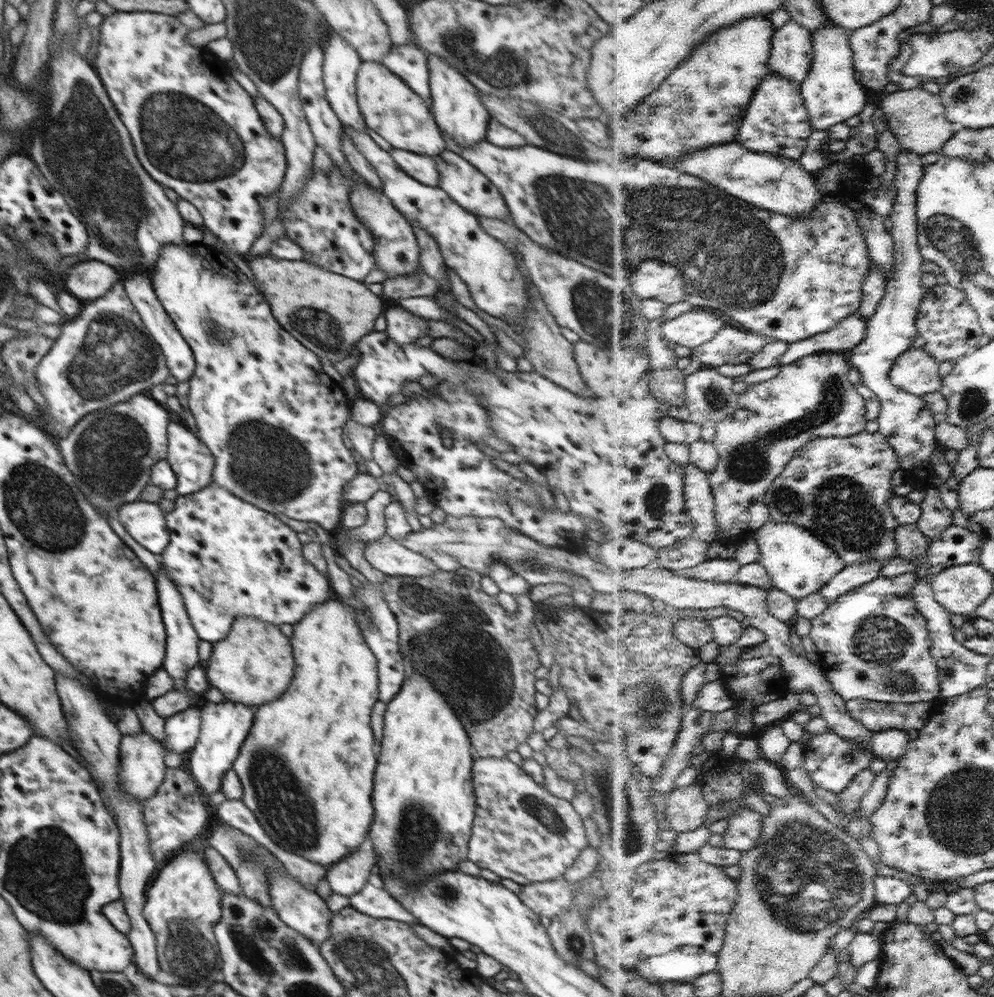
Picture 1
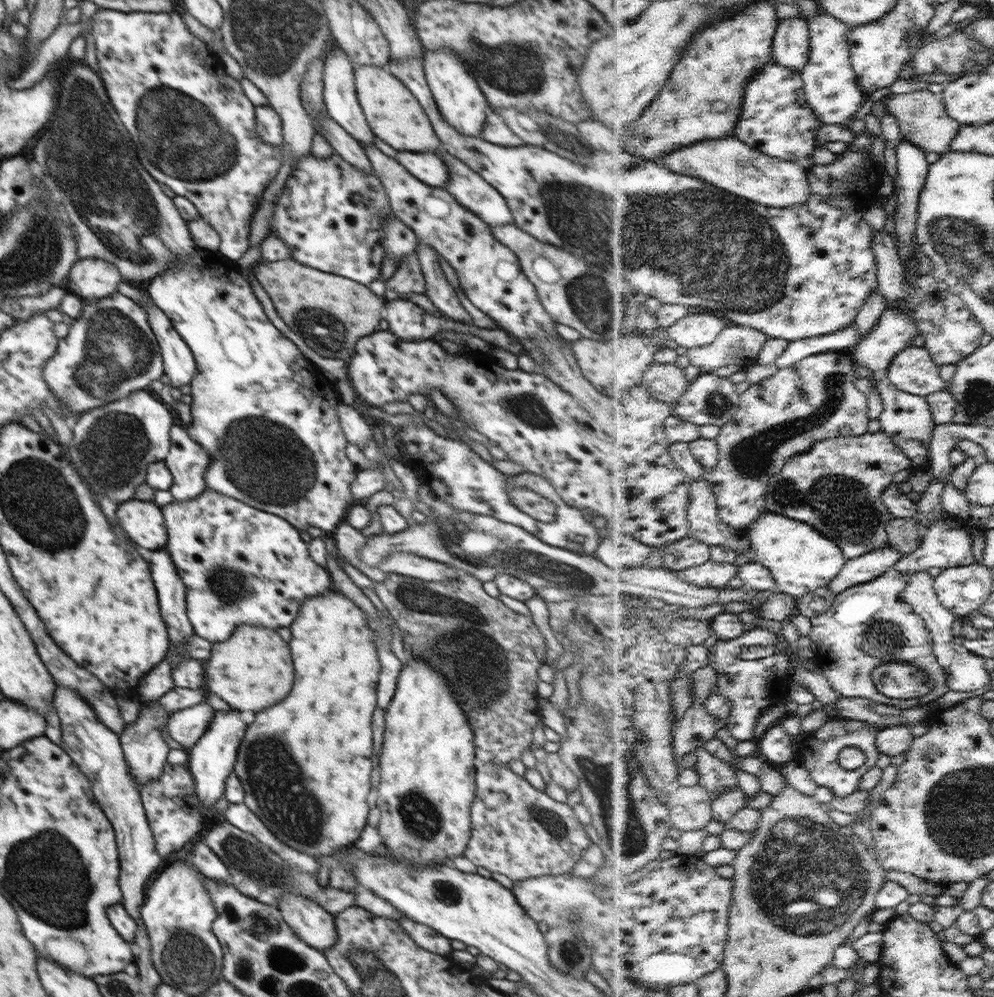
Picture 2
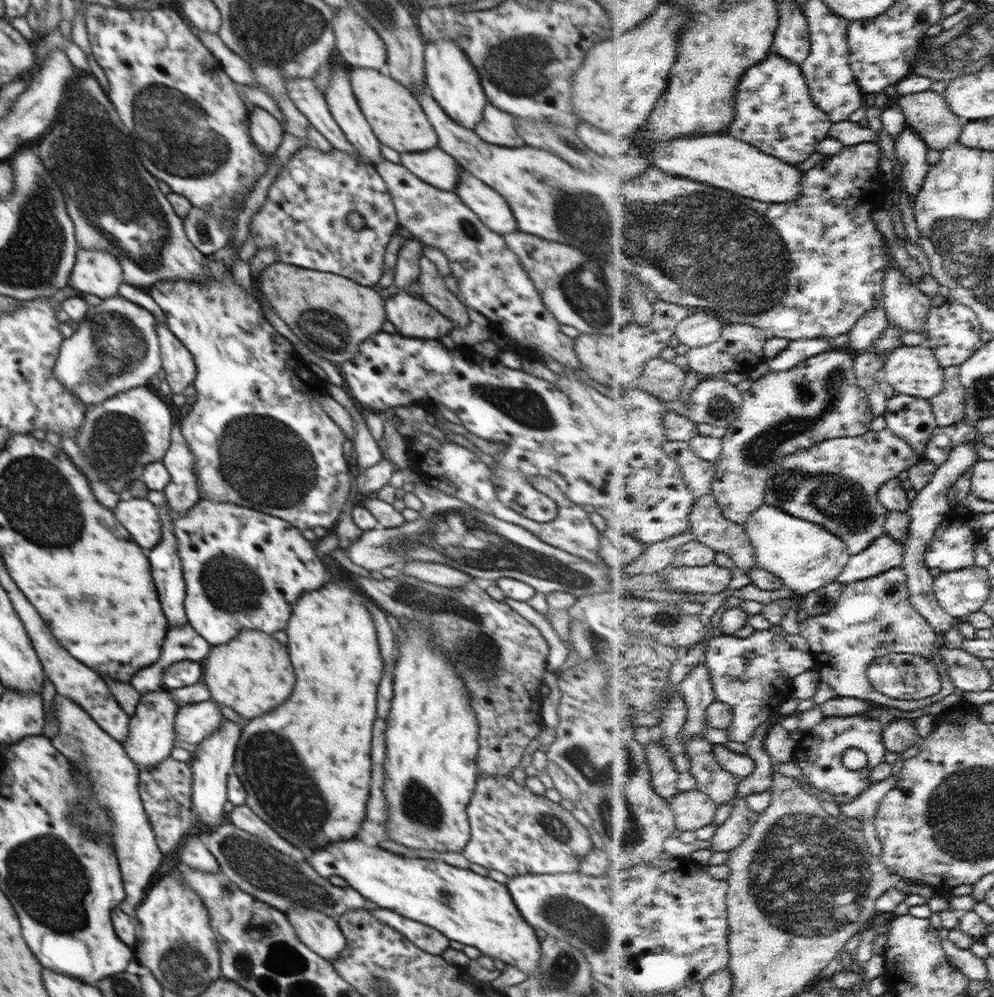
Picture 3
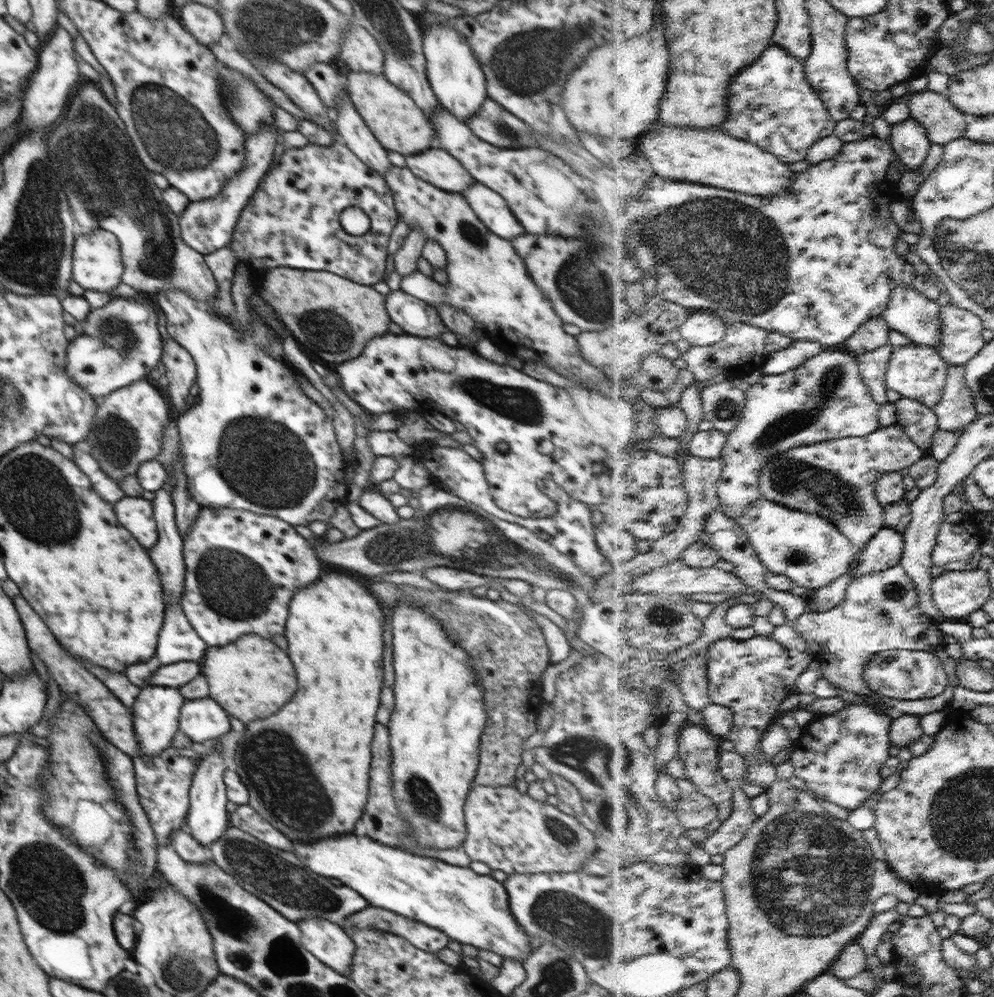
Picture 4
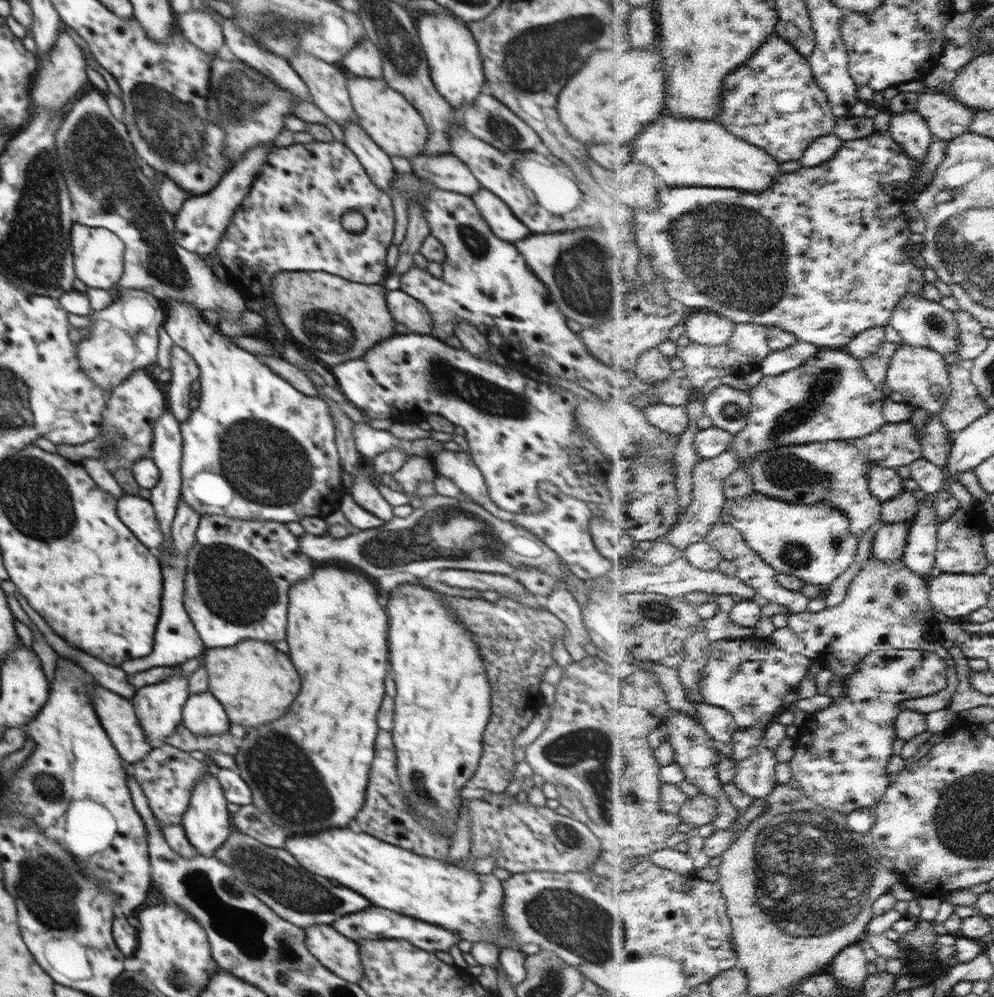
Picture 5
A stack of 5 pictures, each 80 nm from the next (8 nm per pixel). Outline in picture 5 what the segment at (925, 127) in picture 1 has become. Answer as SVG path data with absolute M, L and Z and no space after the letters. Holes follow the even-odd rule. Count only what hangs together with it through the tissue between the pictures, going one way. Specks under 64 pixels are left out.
M923 91L917 111L931 126L936 139L953 141L971 131L975 110L955 96L939 91Z

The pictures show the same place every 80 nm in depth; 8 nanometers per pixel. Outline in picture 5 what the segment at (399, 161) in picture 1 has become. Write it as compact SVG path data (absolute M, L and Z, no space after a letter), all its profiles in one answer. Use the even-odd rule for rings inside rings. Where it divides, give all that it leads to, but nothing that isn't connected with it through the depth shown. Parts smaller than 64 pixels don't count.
M450 153L436 156L416 155L410 160L413 174L433 182L439 189L471 196L481 186L463 160Z

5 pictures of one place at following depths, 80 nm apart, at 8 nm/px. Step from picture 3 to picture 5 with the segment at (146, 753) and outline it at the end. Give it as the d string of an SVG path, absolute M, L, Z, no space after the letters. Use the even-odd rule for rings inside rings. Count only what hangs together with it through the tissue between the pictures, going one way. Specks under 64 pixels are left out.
M173 674L158 684L152 684L136 691L136 695L130 701L134 706L136 717L140 721L140 727L146 735L147 742L150 742L152 748L165 744L164 740L170 737L182 721L182 710L184 704L188 701L190 692L188 692L188 676Z

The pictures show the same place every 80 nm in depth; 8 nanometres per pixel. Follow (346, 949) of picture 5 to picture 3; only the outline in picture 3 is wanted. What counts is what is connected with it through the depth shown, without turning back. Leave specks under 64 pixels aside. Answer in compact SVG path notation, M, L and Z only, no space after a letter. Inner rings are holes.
M290 909L285 915L298 938L327 961L334 961L347 945L336 919L319 910Z

